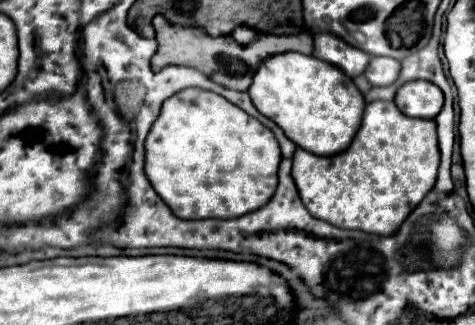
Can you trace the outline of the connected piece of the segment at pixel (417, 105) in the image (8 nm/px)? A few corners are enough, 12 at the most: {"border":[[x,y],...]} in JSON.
{"border":[[410,81],[394,103],[408,117],[436,119],[444,95],[428,81]]}

